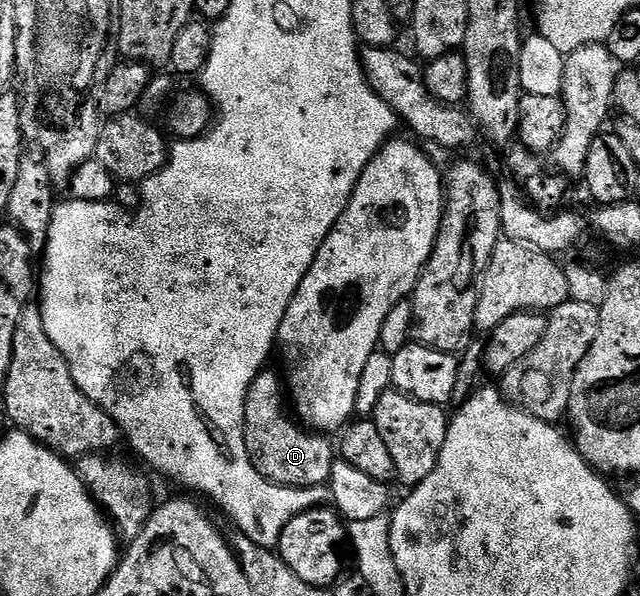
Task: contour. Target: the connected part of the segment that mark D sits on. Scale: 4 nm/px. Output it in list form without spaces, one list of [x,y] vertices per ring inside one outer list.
[[[272,368],[262,370],[260,374],[255,376],[255,380],[247,392],[247,400],[245,401],[245,447],[247,448],[247,456],[253,467],[261,473],[262,479],[266,483],[274,482],[277,488],[311,490],[324,487],[331,476],[331,468],[335,461],[334,443],[332,446],[325,439],[328,437],[324,433],[314,432],[302,425],[300,421],[295,420],[294,415],[287,409],[287,394],[283,389],[283,378],[280,373],[278,374]]]

